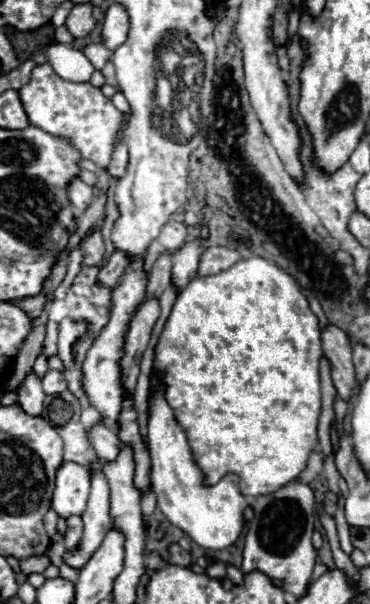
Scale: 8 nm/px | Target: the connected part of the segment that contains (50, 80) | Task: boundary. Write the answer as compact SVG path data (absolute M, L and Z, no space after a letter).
M44 63L32 69L30 81L18 91L18 95L30 125L70 141L70 145L78 149L84 159L94 161L98 167L108 167L116 135L124 125L124 115L112 105L108 97L102 95L98 87L90 83L64 81L48 63Z

